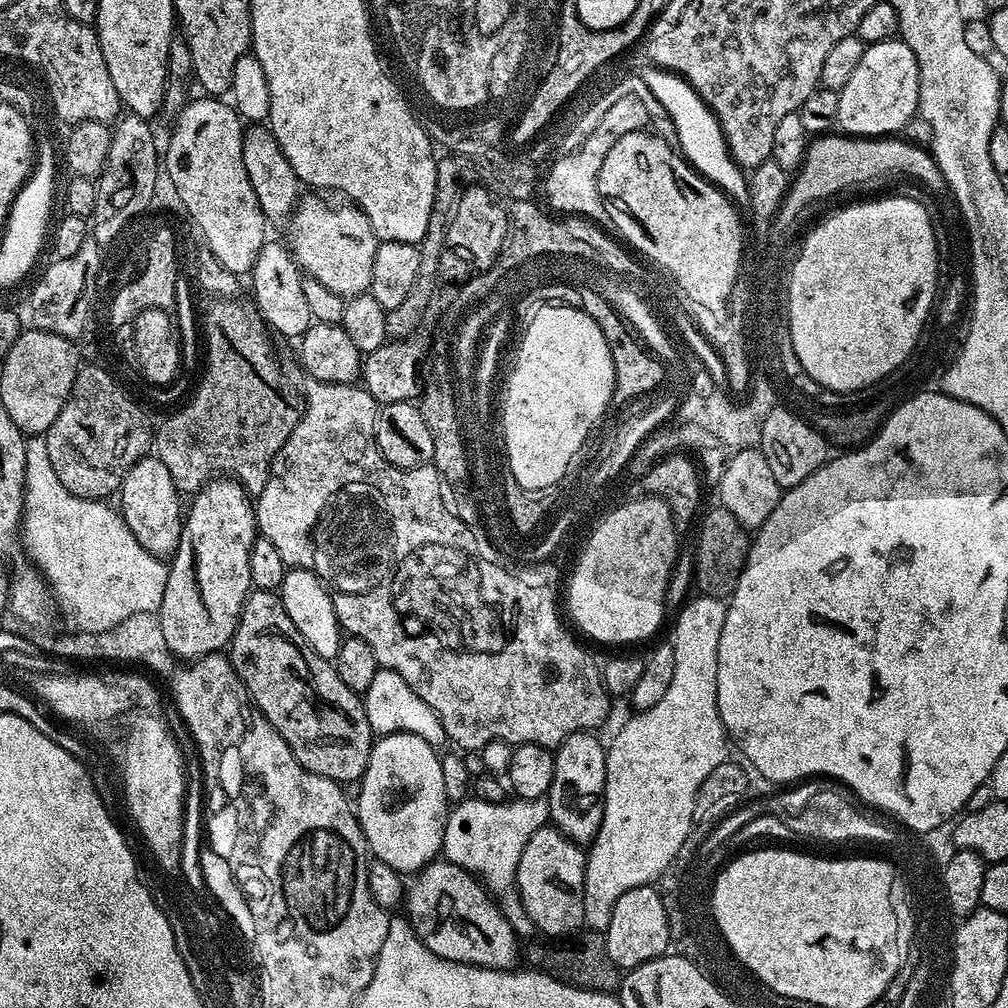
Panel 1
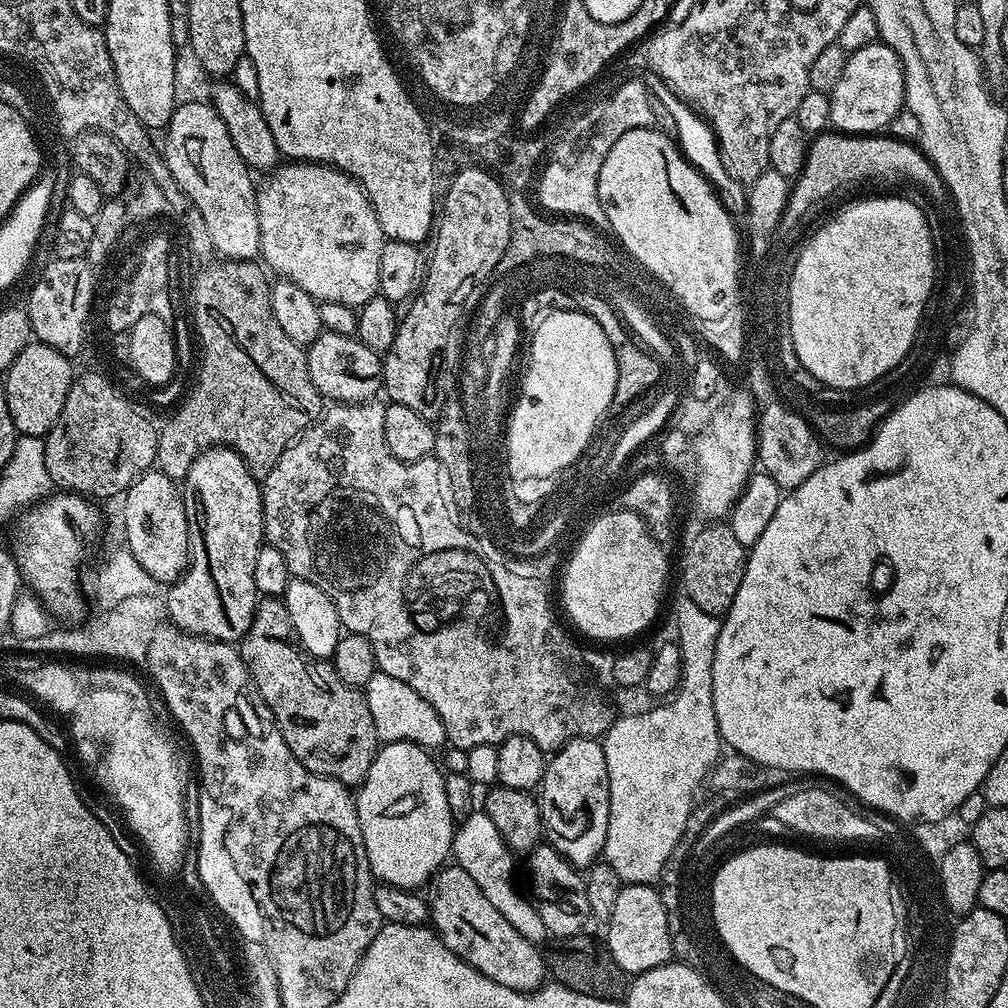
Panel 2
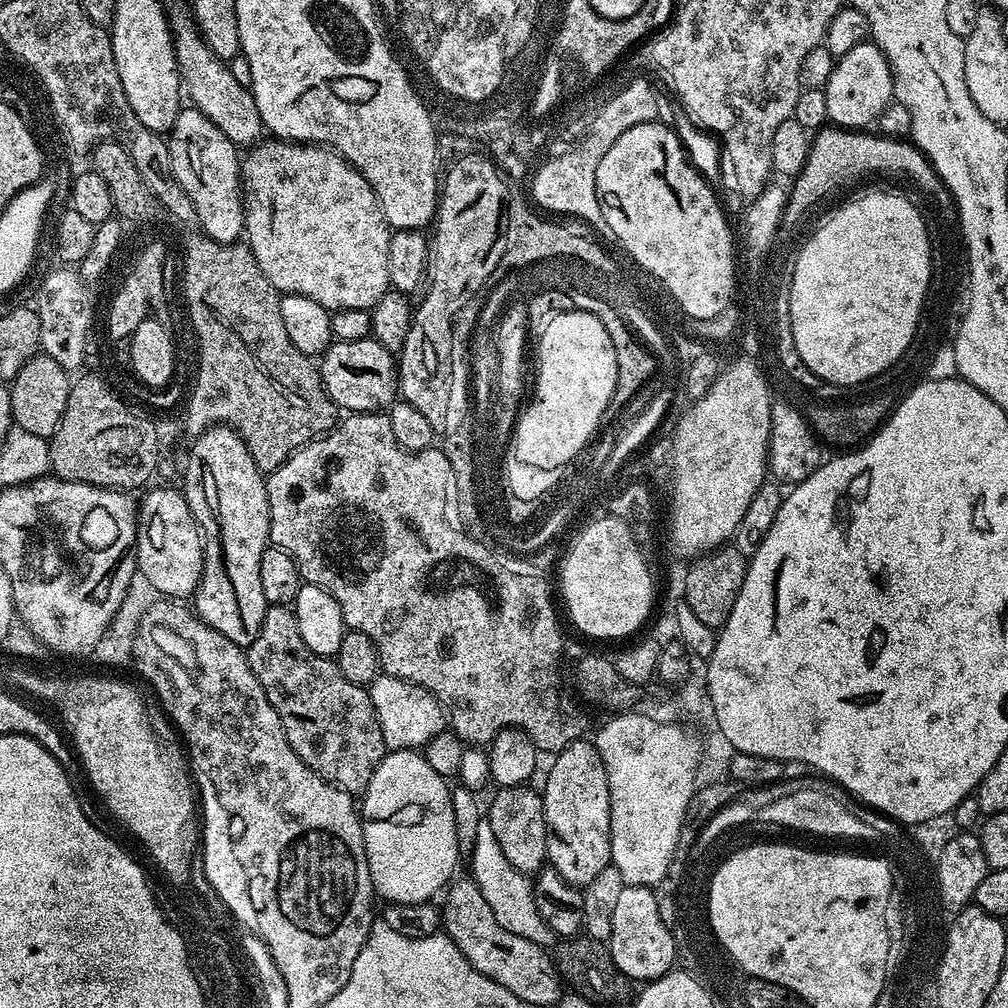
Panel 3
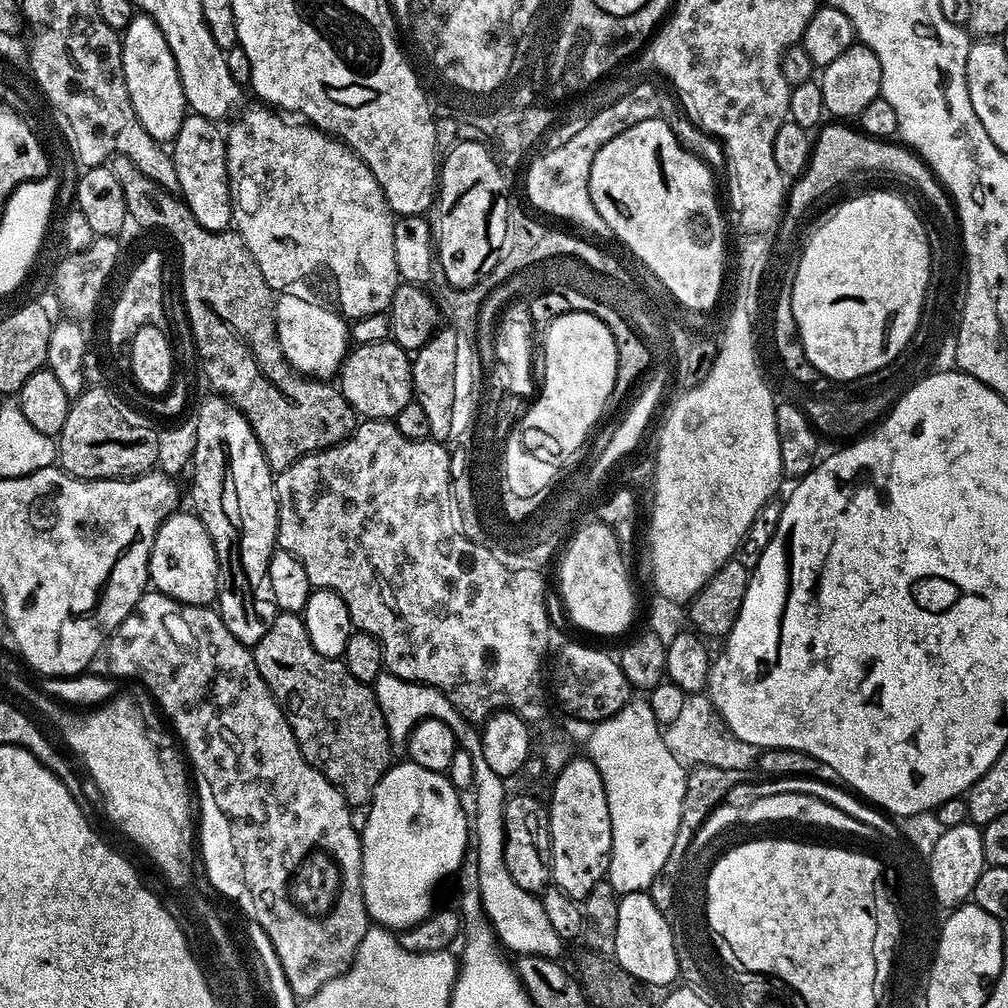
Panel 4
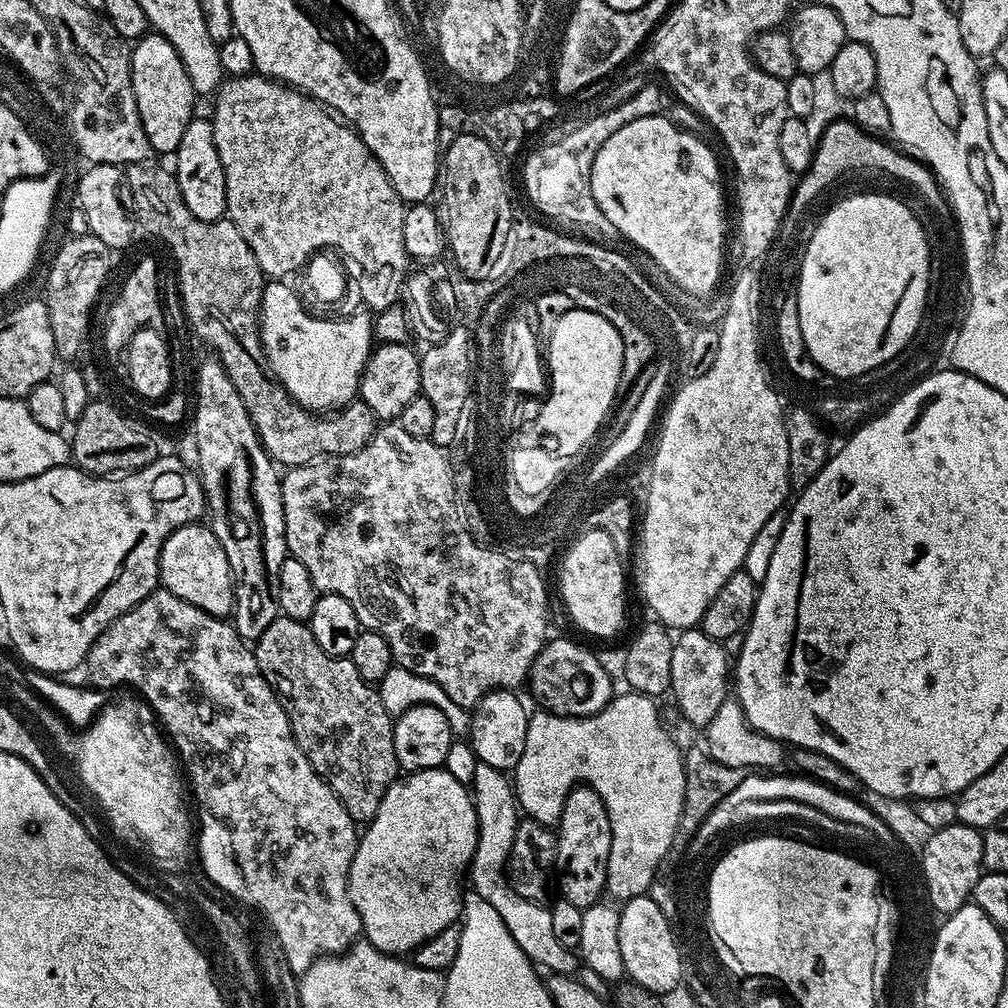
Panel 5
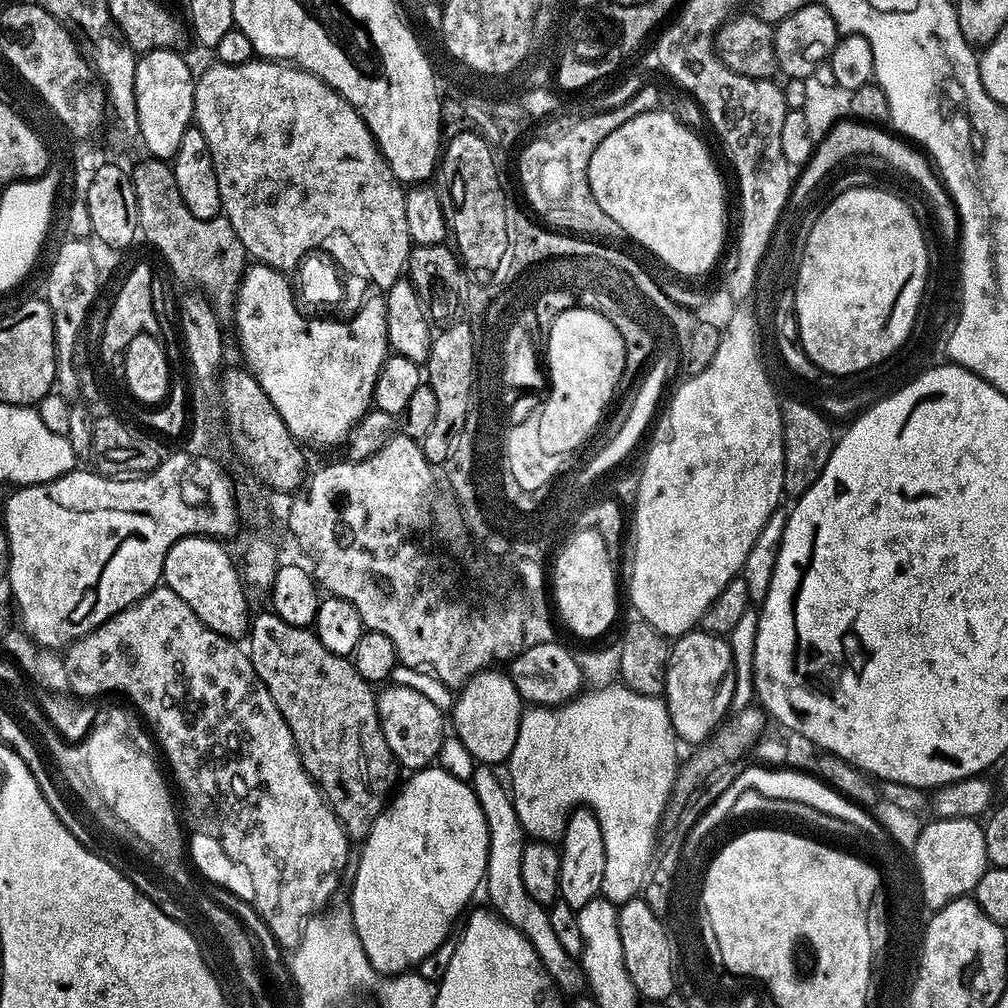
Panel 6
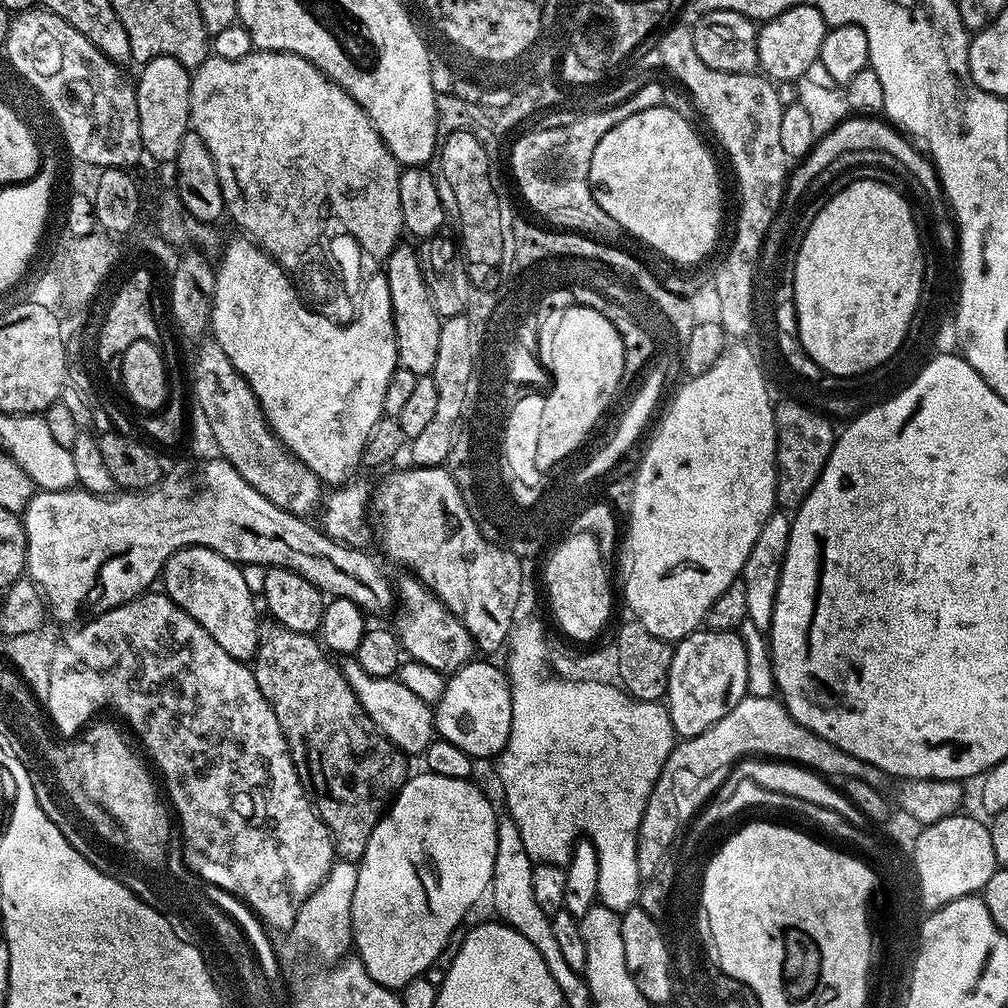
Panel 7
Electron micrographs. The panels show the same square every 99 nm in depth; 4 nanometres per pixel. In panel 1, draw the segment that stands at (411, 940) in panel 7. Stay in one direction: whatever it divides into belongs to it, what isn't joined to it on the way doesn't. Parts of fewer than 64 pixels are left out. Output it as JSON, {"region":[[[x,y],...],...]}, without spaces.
{"region":[[[401,730],[389,736],[379,737],[373,743],[370,762],[358,784],[358,819],[364,839],[368,841],[369,853],[401,874],[415,874],[441,855],[444,847],[444,827],[450,811],[442,780],[440,756],[420,736],[423,735],[412,730]]]}

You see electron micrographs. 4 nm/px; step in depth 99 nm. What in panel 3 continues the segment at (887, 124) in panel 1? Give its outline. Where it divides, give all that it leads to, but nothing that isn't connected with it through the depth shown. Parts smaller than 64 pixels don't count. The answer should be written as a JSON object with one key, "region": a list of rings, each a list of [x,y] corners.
{"region":[[[863,42],[837,59],[830,82],[826,82],[823,90],[828,119],[833,125],[849,130],[864,130],[875,125],[879,115],[894,100],[892,68],[877,44]]]}

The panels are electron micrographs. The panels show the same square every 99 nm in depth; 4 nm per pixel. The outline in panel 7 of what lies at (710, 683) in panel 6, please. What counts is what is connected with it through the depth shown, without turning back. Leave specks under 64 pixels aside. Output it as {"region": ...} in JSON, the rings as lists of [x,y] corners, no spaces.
{"region":[[[697,630],[673,647],[666,707],[677,737],[702,734],[718,718],[726,718],[738,702],[749,695],[746,646],[739,631]]]}

